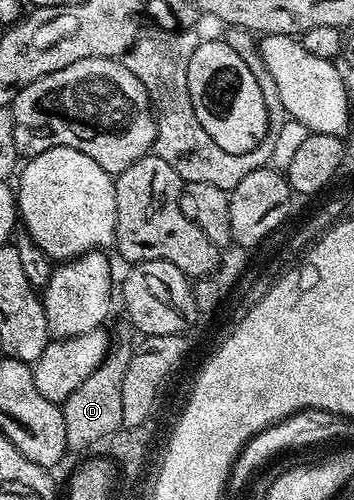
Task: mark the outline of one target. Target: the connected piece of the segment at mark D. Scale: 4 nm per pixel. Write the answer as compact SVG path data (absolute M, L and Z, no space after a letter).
M120 340L117 344L115 341L109 347L102 366L98 366L98 370L94 370L94 374L90 374L90 378L86 378L86 382L82 382L82 386L78 386L78 390L74 390L74 394L64 400L62 407L69 449L84 448L99 440L107 441L122 428L122 378L126 378L126 366L130 366L133 351L133 341Z

